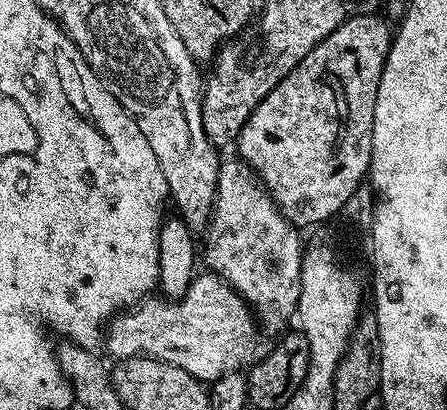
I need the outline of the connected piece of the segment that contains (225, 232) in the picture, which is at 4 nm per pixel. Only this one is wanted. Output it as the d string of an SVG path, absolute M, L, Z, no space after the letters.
M235 158L219 163L215 196L205 226L207 243L201 246L201 262L245 303L255 305L261 317L271 322L290 314L292 317L299 305L305 253L300 231L279 209L258 173L247 162Z

